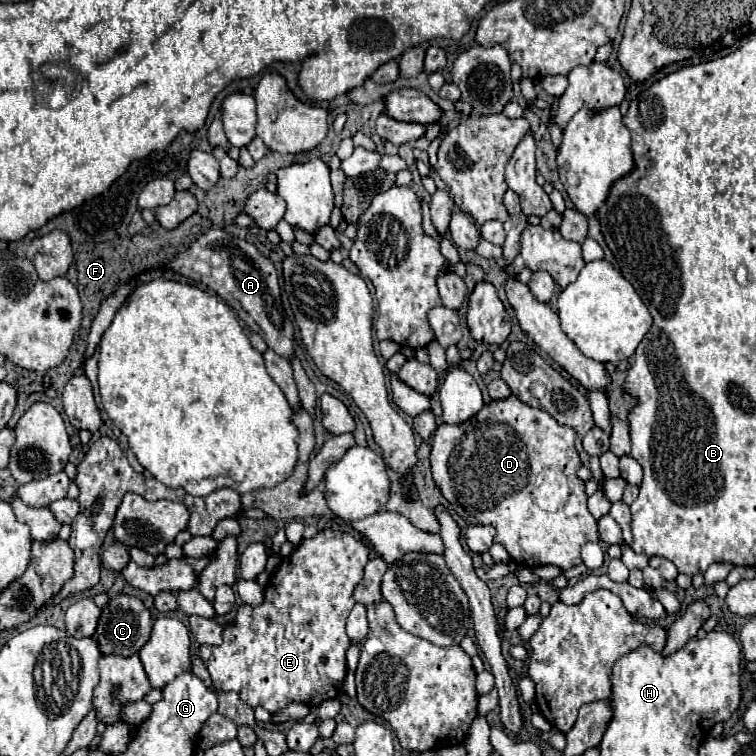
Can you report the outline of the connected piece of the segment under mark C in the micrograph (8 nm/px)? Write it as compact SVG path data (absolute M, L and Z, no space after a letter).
M117 595L117 597L113 597L113 599L103 607L103 613L101 613L101 617L99 617L97 631L95 631L95 637L97 637L97 641L99 641L101 653L103 653L103 655L115 653L115 655L121 655L121 657L129 657L129 655L139 653L139 649L141 649L141 647L147 643L147 639L149 639L151 625L153 625L151 613L149 613L149 609L143 605L141 599L131 597L131 595Z

